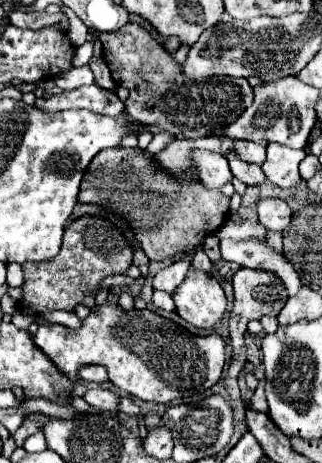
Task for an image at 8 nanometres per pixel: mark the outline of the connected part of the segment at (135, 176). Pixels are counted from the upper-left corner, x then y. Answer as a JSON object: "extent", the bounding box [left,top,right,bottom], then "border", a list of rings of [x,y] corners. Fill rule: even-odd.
{"extent":[78,149,230,261],"border":[[[104,149],[88,165],[78,201],[80,203],[98,203],[120,213],[136,233],[140,247],[150,261],[162,261],[176,253],[186,253],[196,247],[198,241],[216,233],[216,229],[228,217],[230,197],[224,197],[220,191],[202,187],[200,181],[176,181],[162,175],[160,167],[152,163],[152,155],[142,149]]]}

